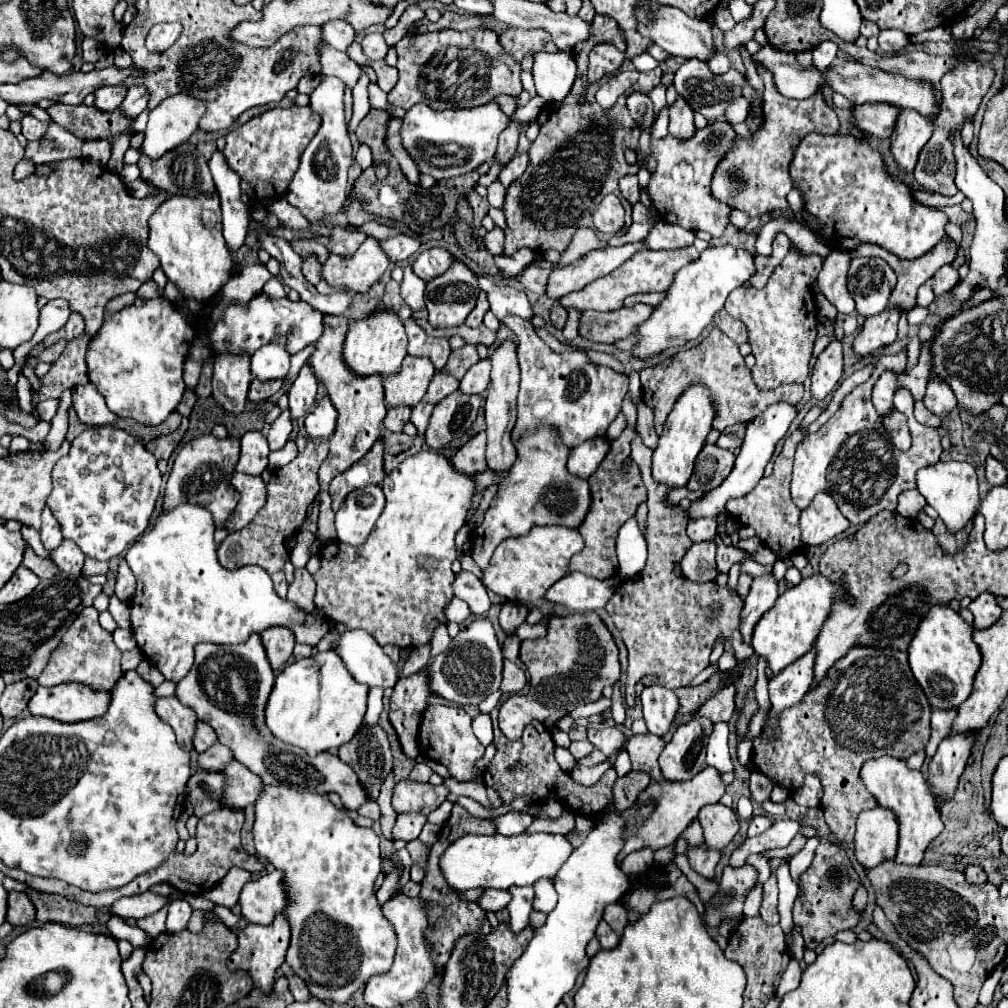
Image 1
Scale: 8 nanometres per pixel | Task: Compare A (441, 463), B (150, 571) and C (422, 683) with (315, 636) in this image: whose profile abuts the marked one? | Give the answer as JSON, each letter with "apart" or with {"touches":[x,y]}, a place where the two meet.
{"A":{"touches":[324,614]},"B":{"touches":[302,624]},"C":"apart"}

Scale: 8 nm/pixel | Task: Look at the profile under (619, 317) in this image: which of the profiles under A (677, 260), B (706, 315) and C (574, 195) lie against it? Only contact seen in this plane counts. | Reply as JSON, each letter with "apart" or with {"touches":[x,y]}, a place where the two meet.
{"A":{"touches":[602,311]},"B":{"touches":[644,322]},"C":"apart"}

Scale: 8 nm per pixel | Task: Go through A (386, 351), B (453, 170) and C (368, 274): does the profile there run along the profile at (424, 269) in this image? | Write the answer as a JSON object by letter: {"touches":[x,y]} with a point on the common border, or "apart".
{"A":"apart","B":"apart","C":"apart"}

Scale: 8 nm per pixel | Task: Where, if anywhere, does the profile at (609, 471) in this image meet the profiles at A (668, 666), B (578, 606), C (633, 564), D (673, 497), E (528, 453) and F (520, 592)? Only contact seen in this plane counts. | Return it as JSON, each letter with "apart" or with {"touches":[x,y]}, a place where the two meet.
{"A":{"touches":[641,478]},"B":{"touches":[592,576]},"C":{"touches":[616,541]},"D":"apart","E":{"touches":[589,504]},"F":{"touches":[577,552]}}

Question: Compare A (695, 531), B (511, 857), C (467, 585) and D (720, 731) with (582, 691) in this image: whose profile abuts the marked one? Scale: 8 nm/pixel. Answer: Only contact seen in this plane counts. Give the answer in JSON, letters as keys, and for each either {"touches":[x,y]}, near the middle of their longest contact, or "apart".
{"A":"apart","B":"apart","C":"apart","D":"apart"}

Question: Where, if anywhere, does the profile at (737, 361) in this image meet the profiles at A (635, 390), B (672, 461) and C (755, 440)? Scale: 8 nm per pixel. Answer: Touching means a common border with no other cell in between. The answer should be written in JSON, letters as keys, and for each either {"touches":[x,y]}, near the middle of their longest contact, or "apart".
{"A":{"touches":[641,385]},"B":{"touches":[680,396]},"C":{"touches":[769,406]}}

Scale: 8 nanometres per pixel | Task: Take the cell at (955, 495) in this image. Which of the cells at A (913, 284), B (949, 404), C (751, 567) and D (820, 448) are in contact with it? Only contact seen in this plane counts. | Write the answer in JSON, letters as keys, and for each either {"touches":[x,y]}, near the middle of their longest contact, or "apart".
{"A":"apart","B":"apart","C":"apart","D":{"touches":[920,469]}}

